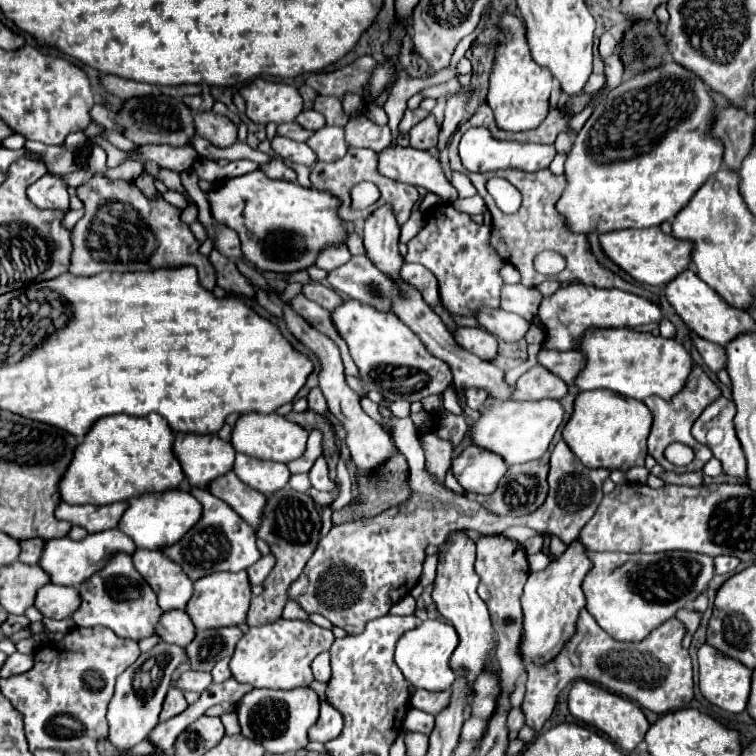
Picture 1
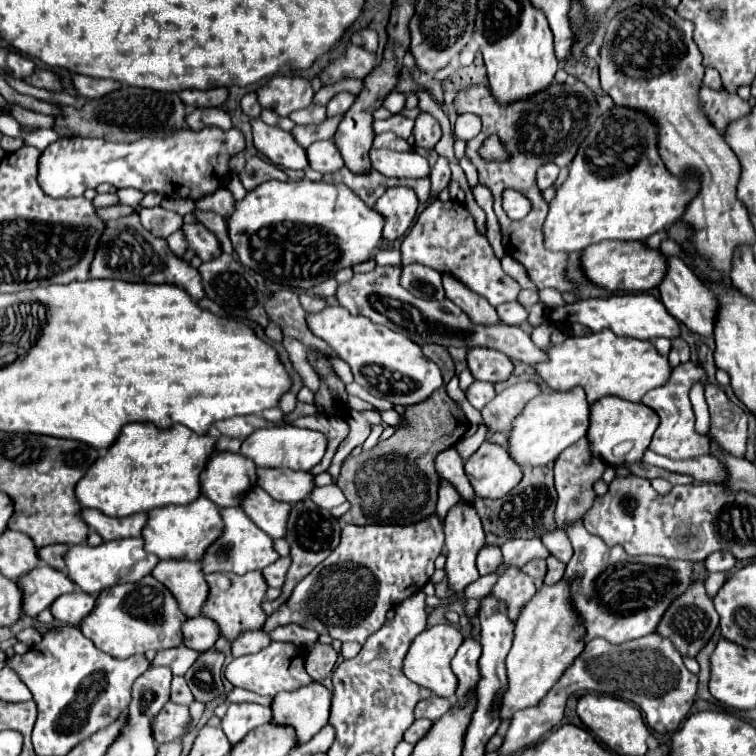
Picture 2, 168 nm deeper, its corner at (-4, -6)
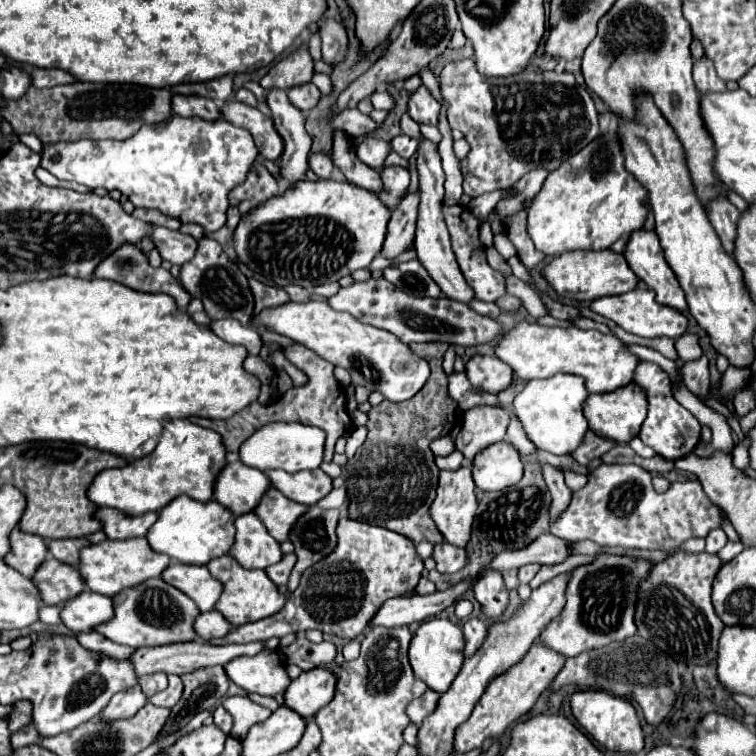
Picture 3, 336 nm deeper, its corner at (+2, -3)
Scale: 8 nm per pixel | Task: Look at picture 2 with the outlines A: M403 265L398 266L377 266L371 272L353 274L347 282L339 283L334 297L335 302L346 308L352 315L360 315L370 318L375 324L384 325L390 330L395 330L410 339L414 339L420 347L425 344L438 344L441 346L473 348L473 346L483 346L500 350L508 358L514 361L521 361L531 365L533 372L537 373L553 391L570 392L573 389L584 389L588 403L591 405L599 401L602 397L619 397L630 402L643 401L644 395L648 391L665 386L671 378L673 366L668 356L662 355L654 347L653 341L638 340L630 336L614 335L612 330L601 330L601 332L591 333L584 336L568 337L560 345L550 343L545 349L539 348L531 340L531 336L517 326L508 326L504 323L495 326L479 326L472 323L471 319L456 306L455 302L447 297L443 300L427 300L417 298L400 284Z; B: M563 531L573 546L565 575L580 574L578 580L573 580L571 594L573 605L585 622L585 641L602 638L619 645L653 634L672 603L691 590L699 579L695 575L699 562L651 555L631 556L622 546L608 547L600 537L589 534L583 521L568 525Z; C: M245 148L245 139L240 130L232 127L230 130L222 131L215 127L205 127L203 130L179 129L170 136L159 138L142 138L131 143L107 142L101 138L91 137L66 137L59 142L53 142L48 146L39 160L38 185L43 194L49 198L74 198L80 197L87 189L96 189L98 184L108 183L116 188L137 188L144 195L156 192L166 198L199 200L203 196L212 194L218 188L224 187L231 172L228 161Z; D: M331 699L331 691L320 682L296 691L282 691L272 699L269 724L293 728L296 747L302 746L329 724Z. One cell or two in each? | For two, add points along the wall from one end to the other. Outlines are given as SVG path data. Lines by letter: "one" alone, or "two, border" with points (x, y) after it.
A: two, border (545, 349), (548, 360), (537, 362), (532, 367)
B: one
C: one
D: one

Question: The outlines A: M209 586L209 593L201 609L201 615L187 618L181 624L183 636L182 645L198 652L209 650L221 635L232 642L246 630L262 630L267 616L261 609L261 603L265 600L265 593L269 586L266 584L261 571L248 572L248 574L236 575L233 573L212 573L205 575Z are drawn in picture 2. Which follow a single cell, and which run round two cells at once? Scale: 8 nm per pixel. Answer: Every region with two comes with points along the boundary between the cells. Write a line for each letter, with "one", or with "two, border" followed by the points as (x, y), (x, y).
A: two, border (201, 615), (212, 620), (221, 634)

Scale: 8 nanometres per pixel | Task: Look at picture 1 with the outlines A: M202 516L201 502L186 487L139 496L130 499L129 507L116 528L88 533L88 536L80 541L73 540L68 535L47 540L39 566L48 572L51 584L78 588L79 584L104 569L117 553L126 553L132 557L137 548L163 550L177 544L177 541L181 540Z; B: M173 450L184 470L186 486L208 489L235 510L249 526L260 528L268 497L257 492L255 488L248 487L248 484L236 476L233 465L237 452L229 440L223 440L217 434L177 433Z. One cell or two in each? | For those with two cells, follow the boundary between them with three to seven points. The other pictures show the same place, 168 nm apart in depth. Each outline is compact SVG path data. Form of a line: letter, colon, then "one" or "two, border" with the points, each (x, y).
A: two, border (117, 527), (128, 536), (137, 547)
B: two, border (232, 471), (228, 471), (214, 479), (207, 486), (208, 488)

